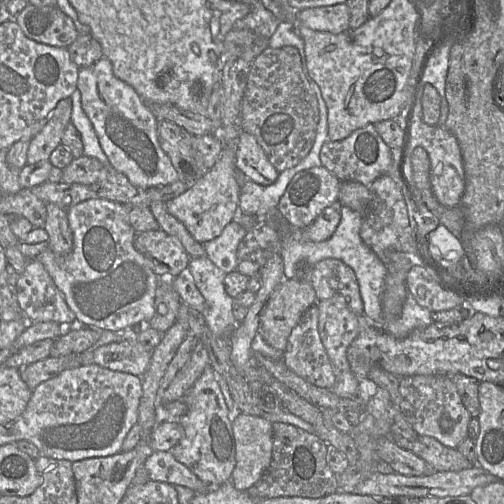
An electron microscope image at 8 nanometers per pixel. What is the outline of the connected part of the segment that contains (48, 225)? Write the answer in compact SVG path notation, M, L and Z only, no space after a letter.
M54 203L46 204L44 229L49 236L49 248L58 255L67 255L73 249L73 233L69 226L67 212Z

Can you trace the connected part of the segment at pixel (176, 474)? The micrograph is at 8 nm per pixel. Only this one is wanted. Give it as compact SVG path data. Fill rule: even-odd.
M152 451L144 465L152 481L183 485L196 493L210 489L187 466L177 461L171 451Z

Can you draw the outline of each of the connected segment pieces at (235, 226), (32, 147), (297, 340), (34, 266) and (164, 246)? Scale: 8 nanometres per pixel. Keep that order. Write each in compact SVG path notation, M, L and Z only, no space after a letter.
M231 221L213 240L202 243L207 257L225 274L236 271L237 250L248 230L236 221Z
M71 98L60 100L43 129L29 142L27 164L49 160L51 153L61 144L63 132L71 119Z
M315 305L308 308L293 328L283 352L285 365L298 376L320 388L332 388L335 384L335 374L332 364L321 341L318 331L319 310Z
M40 261L27 262L14 291L28 322L52 321L64 327L77 323L74 312Z
M161 228L137 233L134 246L159 278L176 277L188 269L191 257L177 238Z

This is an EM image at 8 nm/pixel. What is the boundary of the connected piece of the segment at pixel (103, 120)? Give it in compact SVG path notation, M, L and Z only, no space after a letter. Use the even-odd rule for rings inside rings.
M106 56L89 67L79 68L77 88L81 93L82 108L113 169L124 174L139 190L179 180L169 156L160 146L158 120L136 90L114 74L113 65Z

